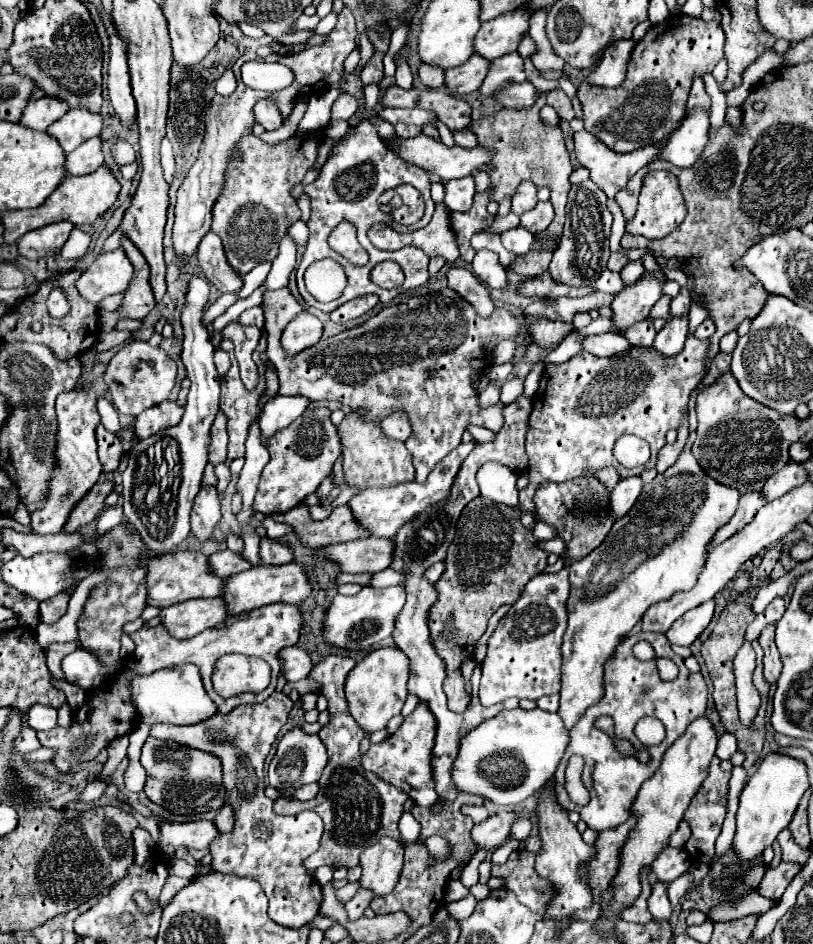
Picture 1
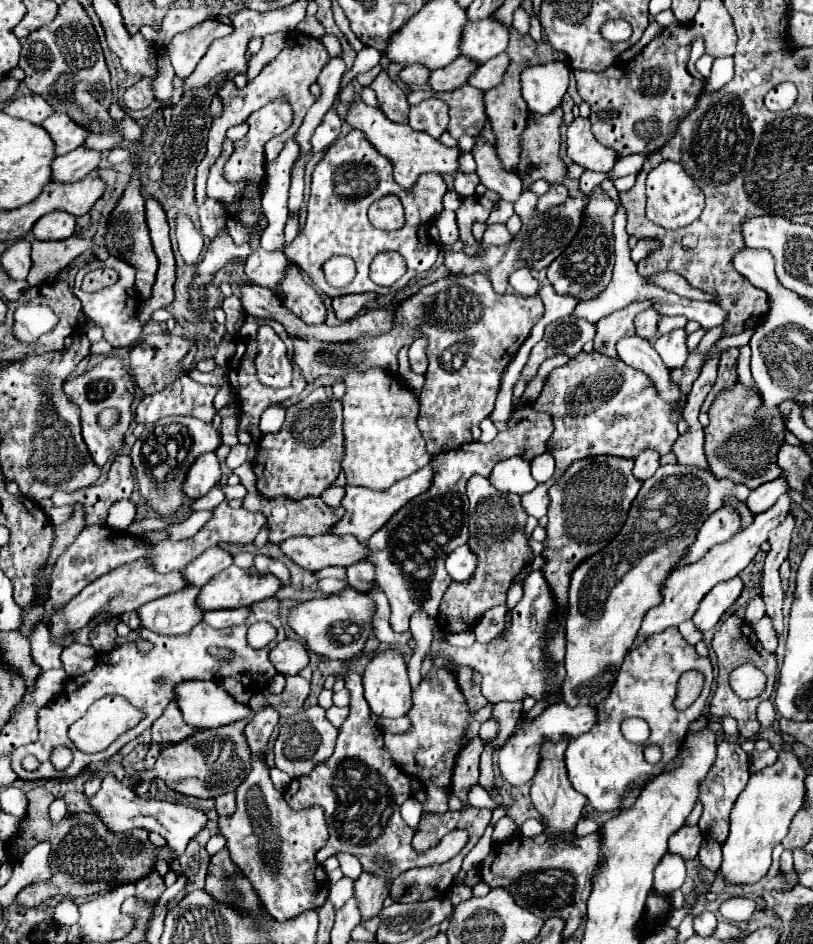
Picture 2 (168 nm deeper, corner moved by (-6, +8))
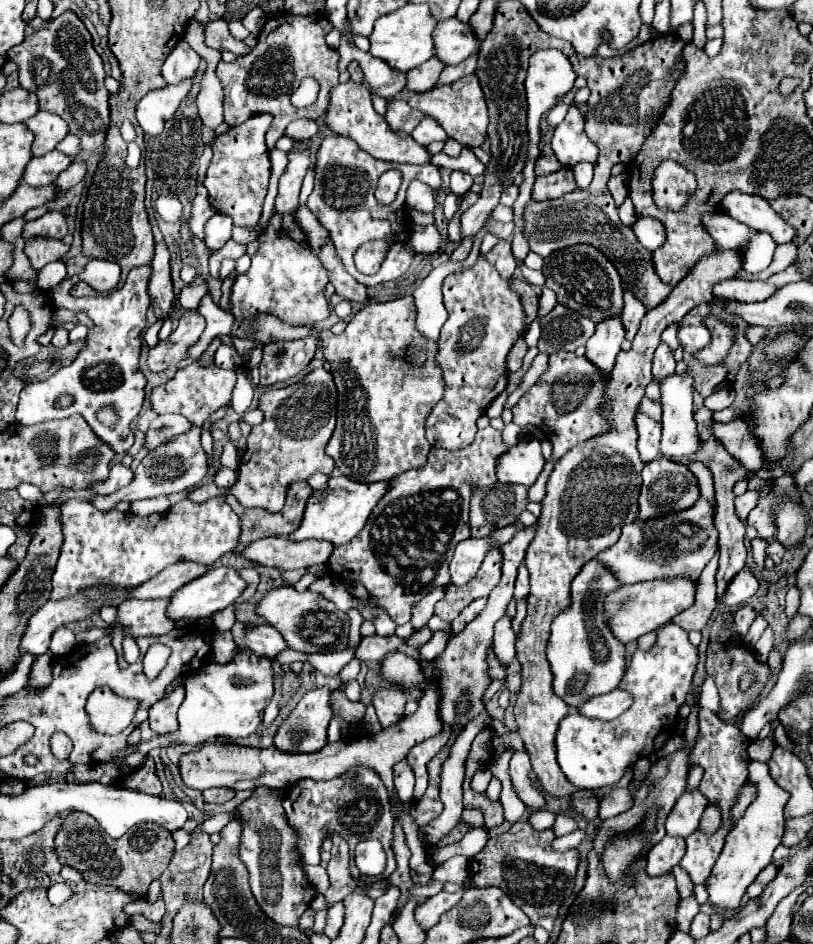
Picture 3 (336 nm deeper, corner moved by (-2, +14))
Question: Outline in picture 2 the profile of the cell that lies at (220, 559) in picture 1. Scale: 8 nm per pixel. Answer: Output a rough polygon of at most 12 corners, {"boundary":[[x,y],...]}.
{"boundary":[[222,547],[204,551],[184,567],[188,587],[206,585],[232,565]]}

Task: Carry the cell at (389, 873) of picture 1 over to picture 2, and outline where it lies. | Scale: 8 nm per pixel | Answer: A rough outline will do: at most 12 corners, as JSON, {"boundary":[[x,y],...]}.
{"boundary":[[362,873],[354,881],[362,921],[380,913],[388,895],[384,877]]}

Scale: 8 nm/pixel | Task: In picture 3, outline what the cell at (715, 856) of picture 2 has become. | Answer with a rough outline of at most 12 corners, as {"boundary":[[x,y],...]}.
{"boundary":[[706,807],[699,829],[706,834],[720,827],[720,817],[714,807]]}

